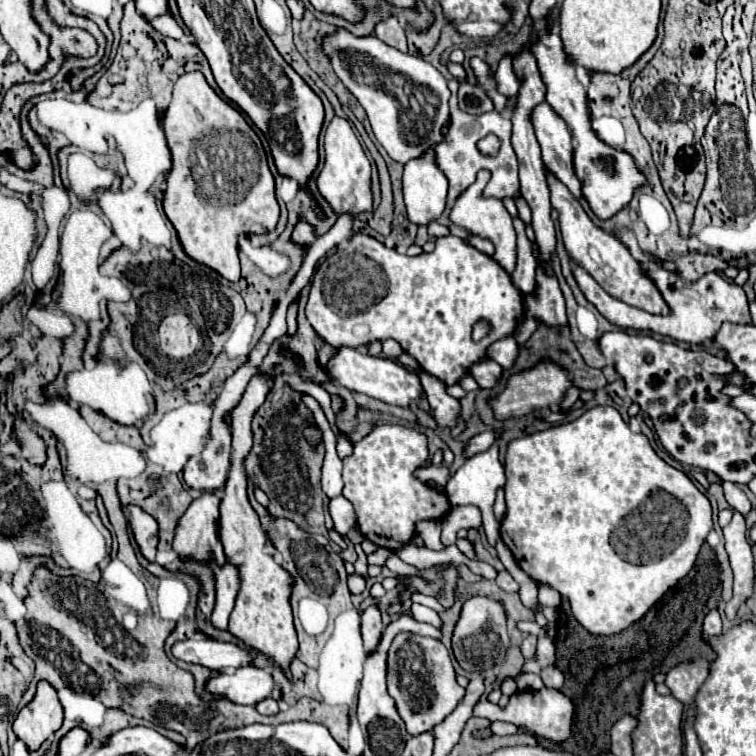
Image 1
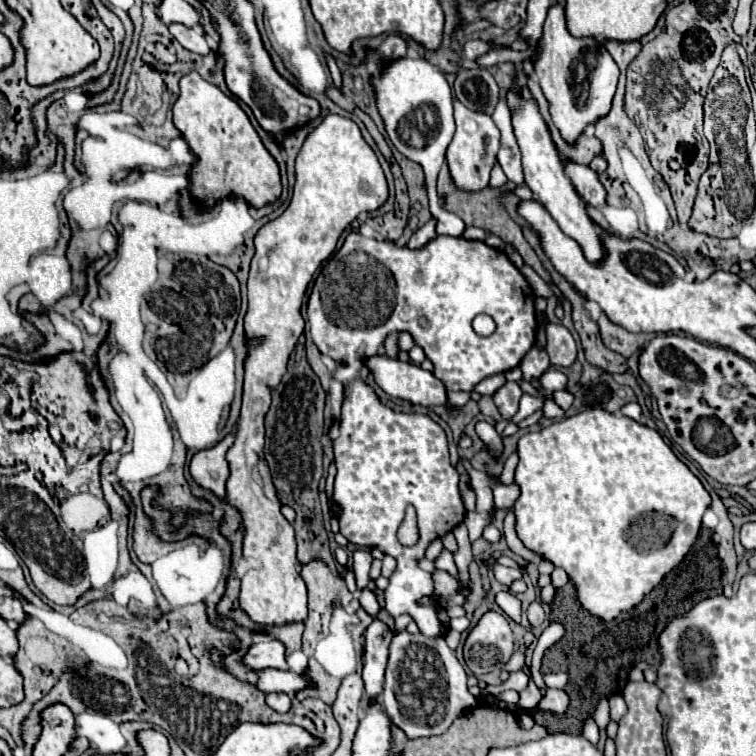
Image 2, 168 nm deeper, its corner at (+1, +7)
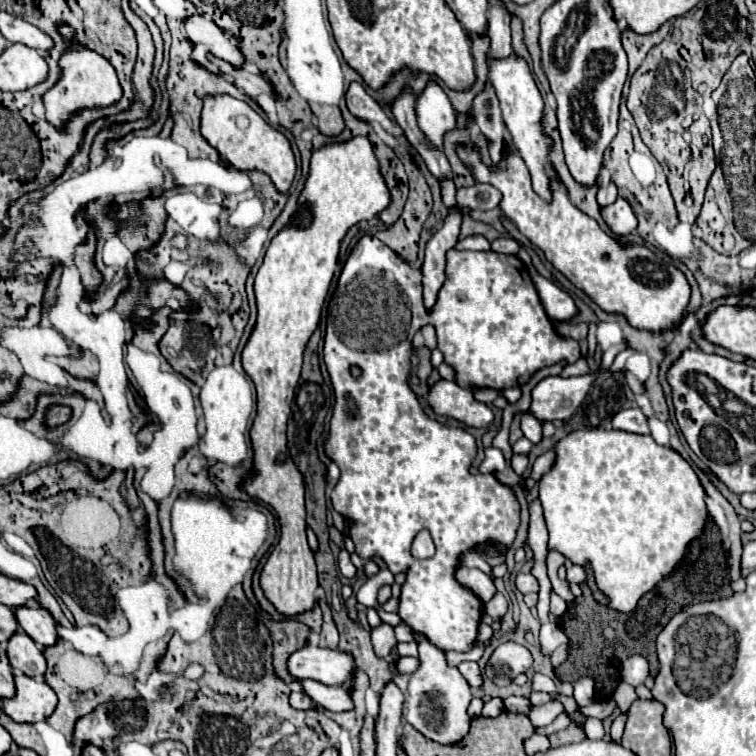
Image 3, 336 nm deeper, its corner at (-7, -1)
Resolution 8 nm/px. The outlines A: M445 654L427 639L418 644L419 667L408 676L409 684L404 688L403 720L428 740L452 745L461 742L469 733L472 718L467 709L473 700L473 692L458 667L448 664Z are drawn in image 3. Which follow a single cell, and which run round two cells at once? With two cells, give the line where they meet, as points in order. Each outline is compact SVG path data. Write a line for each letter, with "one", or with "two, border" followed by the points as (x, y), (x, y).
A: one

